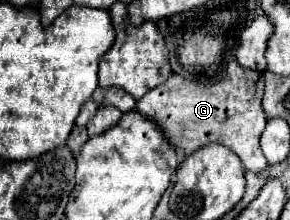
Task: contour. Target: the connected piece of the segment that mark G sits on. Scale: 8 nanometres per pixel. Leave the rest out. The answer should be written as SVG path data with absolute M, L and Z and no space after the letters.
M233 61L229 63L229 71L221 81L201 83L197 79L185 79L173 73L163 85L141 97L135 105L135 111L151 119L175 151L181 153L183 149L185 157L207 143L219 143L229 147L241 159L247 171L261 173L269 167L259 147L259 139L267 123L261 109L263 89L263 71L245 69Z

